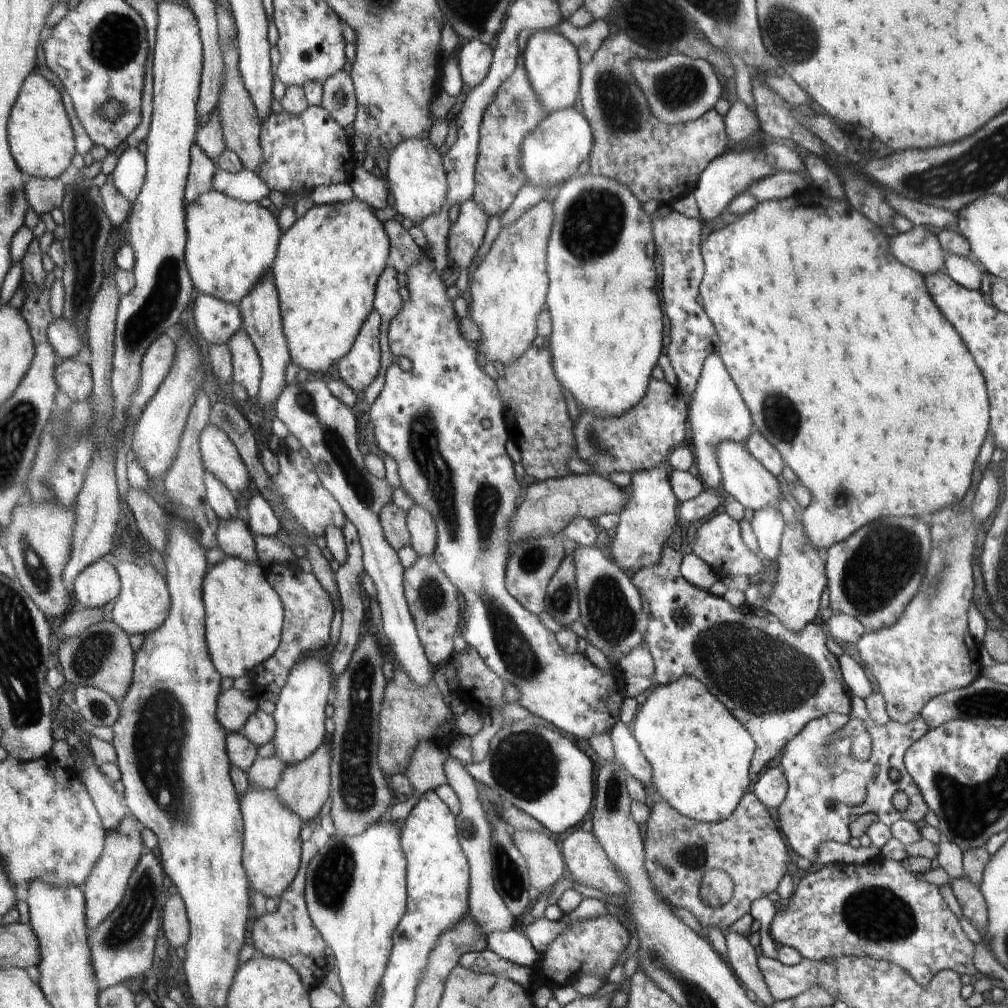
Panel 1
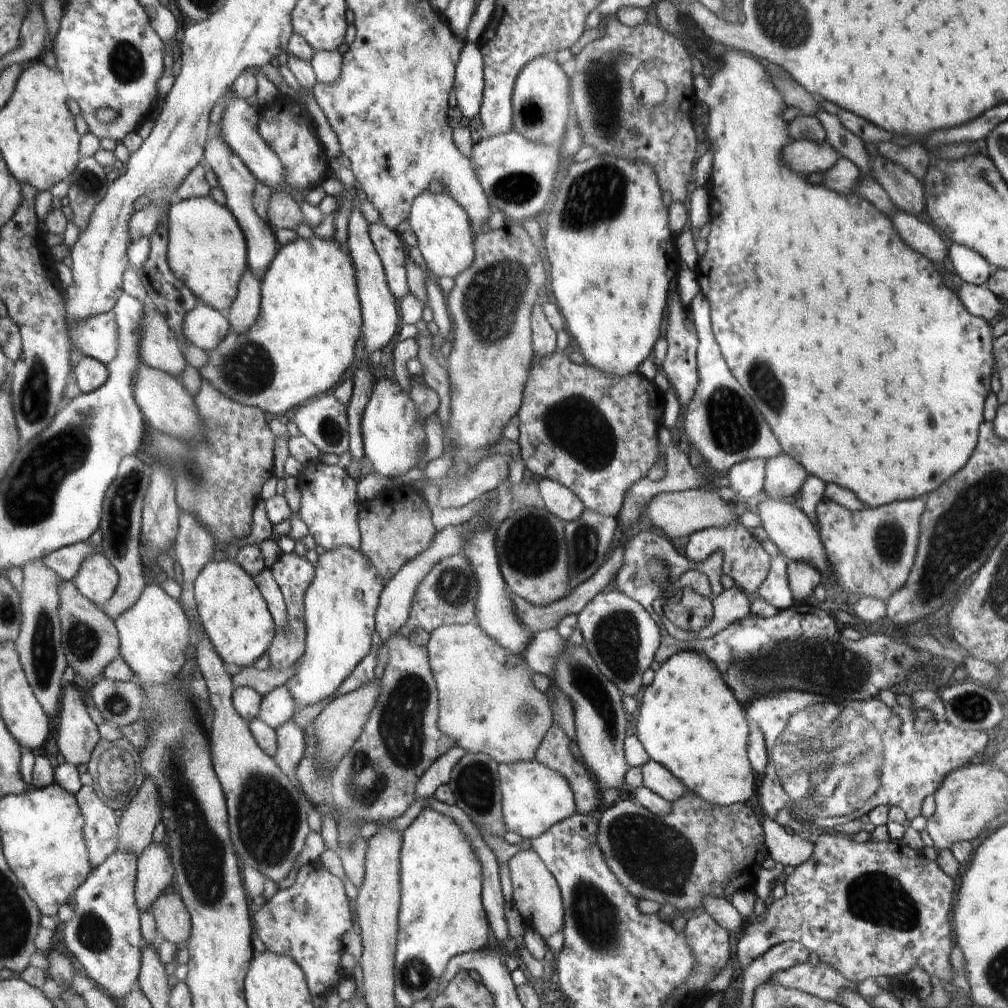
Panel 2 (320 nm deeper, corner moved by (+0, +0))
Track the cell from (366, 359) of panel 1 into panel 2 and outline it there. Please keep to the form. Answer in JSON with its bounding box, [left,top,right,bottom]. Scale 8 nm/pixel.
[347,203,398,358]

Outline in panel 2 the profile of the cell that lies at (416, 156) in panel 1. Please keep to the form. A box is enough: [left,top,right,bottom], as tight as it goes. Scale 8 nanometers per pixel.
[408,193,475,279]

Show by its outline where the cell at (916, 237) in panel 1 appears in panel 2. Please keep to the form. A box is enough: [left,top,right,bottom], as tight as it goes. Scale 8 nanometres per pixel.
[956,283,1003,322]

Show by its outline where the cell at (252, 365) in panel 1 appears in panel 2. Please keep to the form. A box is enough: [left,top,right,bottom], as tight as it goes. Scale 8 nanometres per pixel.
[226,269,262,333]

